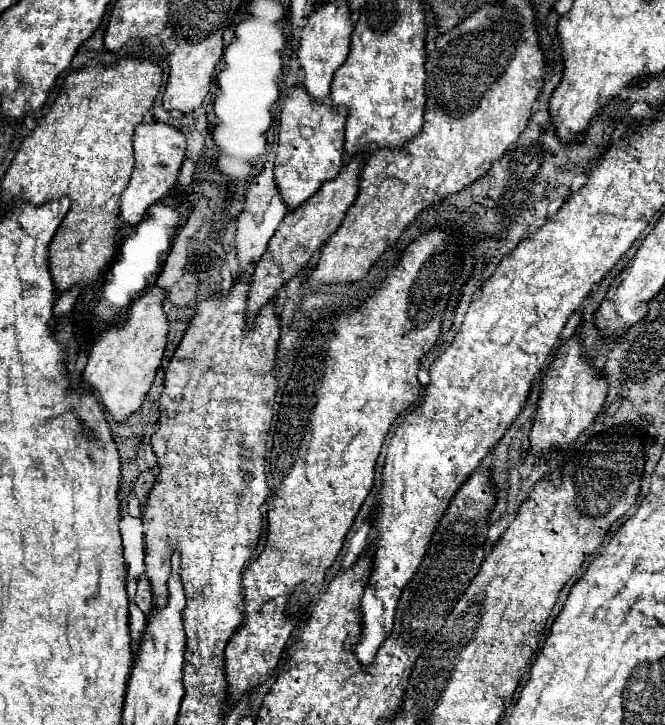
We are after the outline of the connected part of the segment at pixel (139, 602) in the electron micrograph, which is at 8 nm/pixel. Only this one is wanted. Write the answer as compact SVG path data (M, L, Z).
M145 573L139 575L137 579L137 591L135 591L135 597L133 597L133 603L137 607L141 607L145 613L151 611L153 607L153 593L151 593L151 583L149 583L149 577Z

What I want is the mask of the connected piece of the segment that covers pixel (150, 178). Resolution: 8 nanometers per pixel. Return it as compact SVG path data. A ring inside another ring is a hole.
M151 119L135 129L133 149L135 149L135 167L129 185L121 195L121 219L125 223L137 225L153 203L163 201L165 197L171 195L171 189L177 183L177 175L181 171L181 163L185 159L185 135L181 129L171 127L169 123Z

